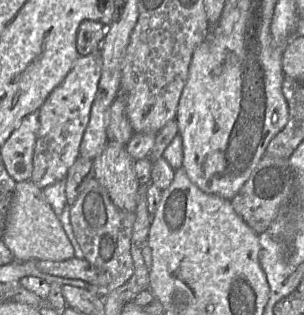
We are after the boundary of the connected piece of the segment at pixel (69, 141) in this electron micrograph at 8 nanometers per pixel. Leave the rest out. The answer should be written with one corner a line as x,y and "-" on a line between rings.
99,50
86,56
79,56
63,82
50,93
39,108
39,129
30,178
37,187
44,189
64,180
71,166
79,158
80,144
98,90
101,66

